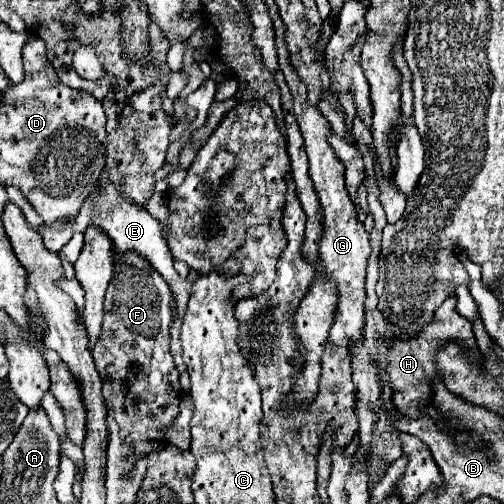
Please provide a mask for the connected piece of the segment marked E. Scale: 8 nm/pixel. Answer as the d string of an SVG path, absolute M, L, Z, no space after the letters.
M110 180L104 186L96 186L92 196L94 196L94 200L86 200L80 214L76 214L68 222L60 220L60 222L54 222L54 224L42 224L40 226L40 236L42 236L42 242L44 242L46 250L58 252L72 238L74 232L84 232L88 226L98 226L114 240L114 246L120 254L132 252L132 254L144 258L164 278L164 282L168 284L168 288L172 290L172 294L176 298L176 318L182 318L184 312L186 312L186 300L190 298L190 292L192 292L192 282L180 280L178 272L174 270L174 258L172 258L172 254L168 250L168 244L162 236L160 224L150 216L148 210L140 208L130 198L124 198L120 194L118 186Z

